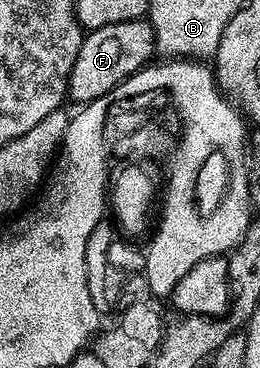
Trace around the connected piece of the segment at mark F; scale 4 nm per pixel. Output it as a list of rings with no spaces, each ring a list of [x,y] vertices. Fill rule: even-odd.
[[[149,19],[129,20],[128,22],[112,22],[99,28],[91,28],[83,35],[80,54],[76,54],[76,63],[72,65],[72,74],[66,87],[69,99],[75,100],[75,105],[90,104],[96,98],[108,94],[122,80],[128,80],[132,74],[155,59],[154,56],[154,28]]]

